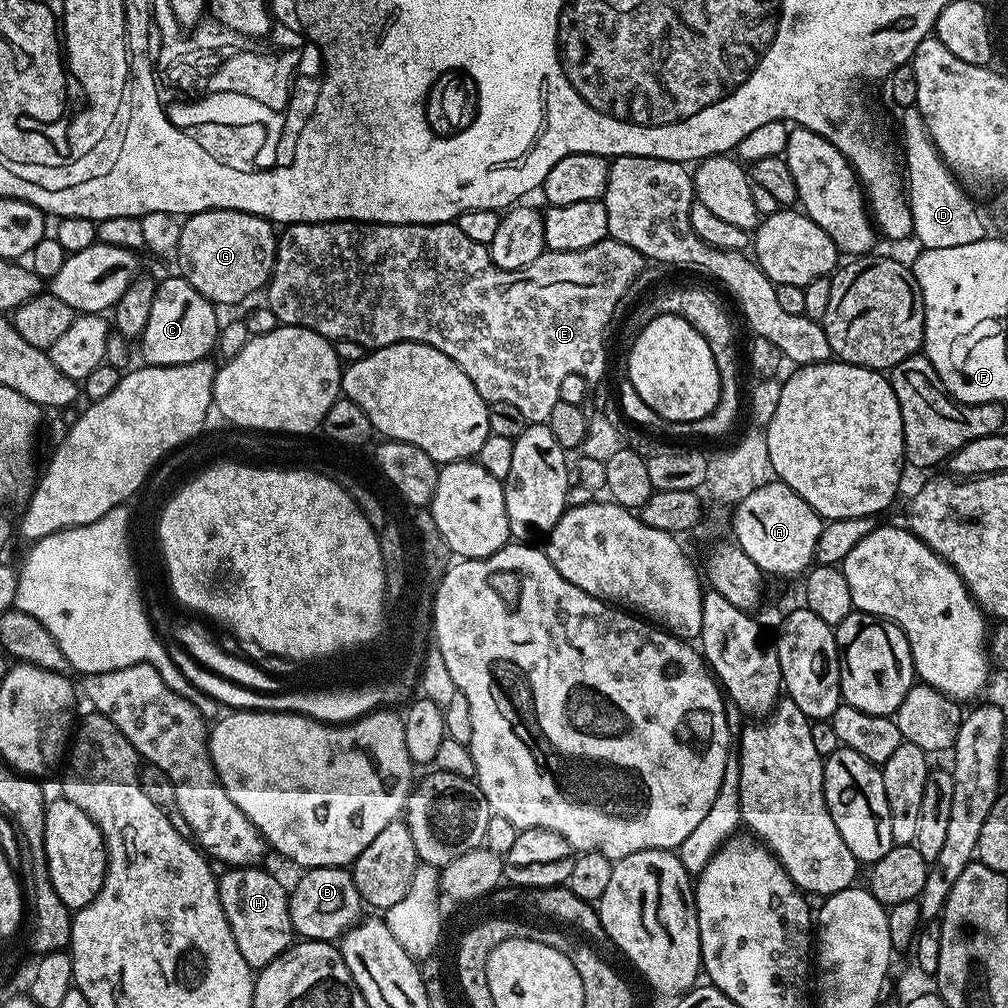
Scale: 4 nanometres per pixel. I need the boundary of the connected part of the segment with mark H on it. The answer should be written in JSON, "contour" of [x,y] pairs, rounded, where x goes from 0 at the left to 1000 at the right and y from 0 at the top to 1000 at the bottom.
{"contour":[[[258,859],[227,860],[223,865],[226,866],[216,873],[220,903],[228,915],[232,935],[236,935],[236,942],[240,942],[240,950],[244,950],[250,961],[257,962],[272,954],[272,950],[292,936],[292,922],[286,902],[287,882],[281,881],[276,870],[261,865]]]}

